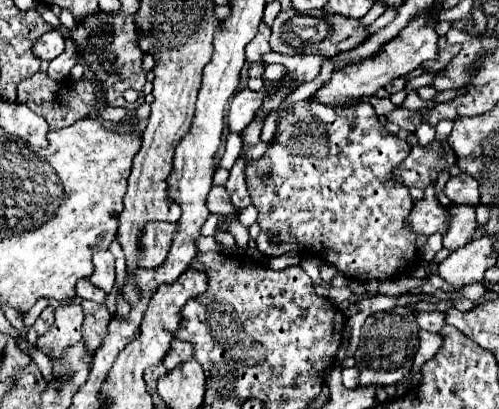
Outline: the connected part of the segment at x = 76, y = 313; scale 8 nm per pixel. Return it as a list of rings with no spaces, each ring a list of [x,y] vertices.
[[[79,304],[57,306],[55,324],[43,336],[39,336],[37,348],[49,358],[59,358],[59,354],[63,354],[63,348],[81,340],[83,318],[83,308]]]

